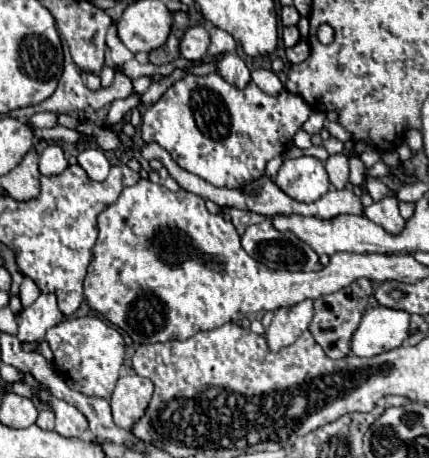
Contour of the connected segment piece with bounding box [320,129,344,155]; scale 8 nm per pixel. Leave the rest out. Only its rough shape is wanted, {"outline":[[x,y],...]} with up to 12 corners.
{"outline":[[322,129],[324,149],[330,155],[342,153],[344,143],[334,139]]}

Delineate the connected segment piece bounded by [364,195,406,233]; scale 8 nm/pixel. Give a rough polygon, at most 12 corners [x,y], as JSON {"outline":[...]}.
{"outline":[[392,195],[364,209],[364,215],[390,233],[404,227]]}

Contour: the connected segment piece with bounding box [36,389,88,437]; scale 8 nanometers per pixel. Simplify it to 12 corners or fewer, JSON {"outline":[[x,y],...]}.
{"outline":[[36,389],[56,413],[56,431],[62,437],[82,437],[86,417],[74,405]]}

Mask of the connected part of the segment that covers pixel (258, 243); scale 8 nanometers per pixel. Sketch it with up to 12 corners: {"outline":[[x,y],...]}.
{"outline":[[270,221],[250,225],[242,249],[270,269],[318,271],[318,255]]}

